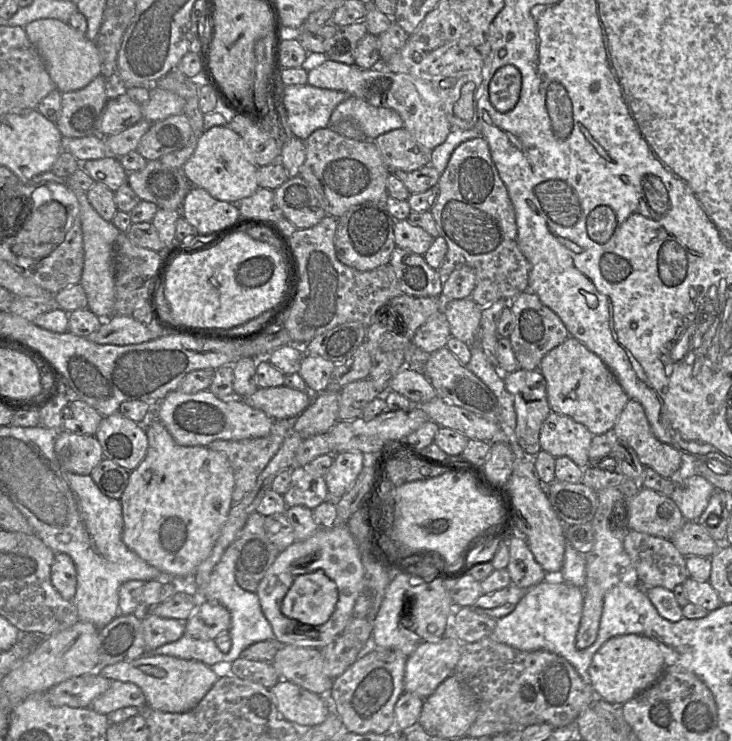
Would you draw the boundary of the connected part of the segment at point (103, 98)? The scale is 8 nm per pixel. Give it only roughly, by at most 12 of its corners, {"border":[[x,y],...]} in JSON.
{"border":[[98,75],[62,93],[63,137],[98,134],[111,87]]}

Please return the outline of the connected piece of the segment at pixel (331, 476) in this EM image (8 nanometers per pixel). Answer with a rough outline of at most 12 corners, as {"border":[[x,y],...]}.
{"border":[[361,452],[335,454],[324,476],[329,496],[344,496],[366,461]]}

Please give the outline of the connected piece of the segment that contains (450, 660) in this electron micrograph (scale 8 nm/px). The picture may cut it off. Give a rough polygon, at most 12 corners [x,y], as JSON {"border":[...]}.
{"border":[[457,638],[423,642],[407,657],[404,692],[422,699],[449,677]]}

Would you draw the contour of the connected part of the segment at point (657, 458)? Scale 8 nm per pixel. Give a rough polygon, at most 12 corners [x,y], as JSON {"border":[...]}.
{"border":[[629,399],[611,434],[644,467],[675,478],[681,452],[657,439]]}

